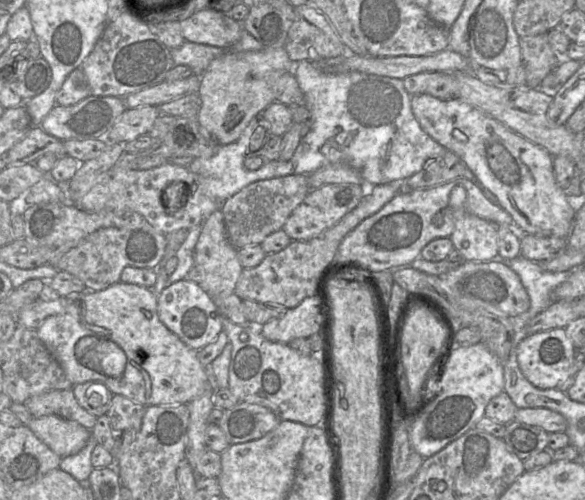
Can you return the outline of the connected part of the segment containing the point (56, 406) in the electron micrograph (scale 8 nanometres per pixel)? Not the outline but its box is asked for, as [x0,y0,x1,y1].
[24,389,98,430]

